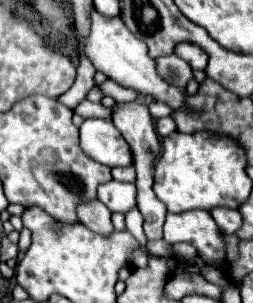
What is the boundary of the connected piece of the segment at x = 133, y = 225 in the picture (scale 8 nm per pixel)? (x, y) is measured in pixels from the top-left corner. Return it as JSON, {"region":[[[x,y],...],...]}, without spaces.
{"region":[[[131,208],[127,214],[125,214],[125,224],[127,224],[127,230],[137,238],[137,242],[141,246],[147,244],[147,238],[145,238],[145,232],[143,232],[143,216],[137,208]]]}

